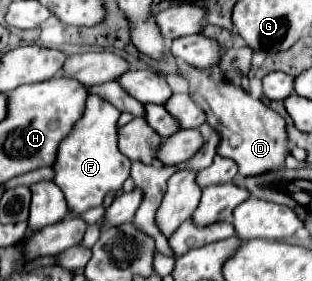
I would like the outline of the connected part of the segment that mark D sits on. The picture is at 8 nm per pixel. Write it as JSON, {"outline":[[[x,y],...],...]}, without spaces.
{"outline":[[[189,66],[181,76],[189,82],[193,102],[205,110],[207,124],[219,134],[217,154],[237,162],[241,176],[255,176],[283,166],[289,148],[285,136],[285,120],[277,112],[247,94],[239,84],[225,82],[225,78],[215,78],[211,70]]]}

